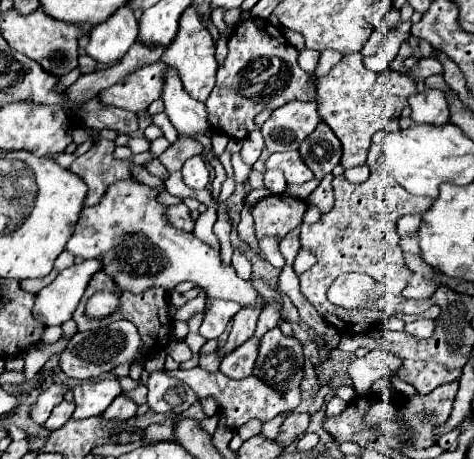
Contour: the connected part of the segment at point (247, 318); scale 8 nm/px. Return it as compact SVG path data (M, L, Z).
M255 305L255 307L243 307L231 321L231 335L225 343L225 347L221 349L219 357L227 355L229 351L233 351L235 347L239 347L241 343L245 343L249 337L253 337L255 333L255 327L257 327L257 317L261 313L261 307Z

